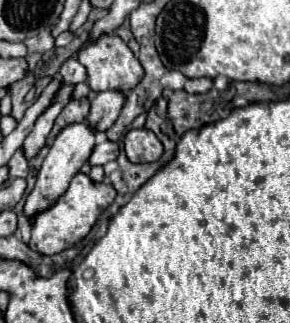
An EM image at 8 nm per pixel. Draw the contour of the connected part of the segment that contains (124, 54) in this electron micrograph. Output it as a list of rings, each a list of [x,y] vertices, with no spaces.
[[[105,34],[95,42],[87,42],[79,48],[77,60],[87,68],[87,84],[95,92],[103,90],[119,90],[119,92],[129,92],[133,90],[141,78],[143,78],[143,66],[139,60],[133,56],[129,46],[115,34]]]

